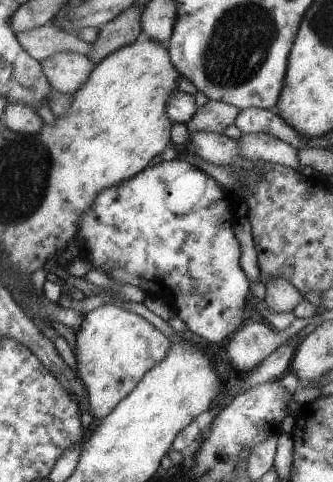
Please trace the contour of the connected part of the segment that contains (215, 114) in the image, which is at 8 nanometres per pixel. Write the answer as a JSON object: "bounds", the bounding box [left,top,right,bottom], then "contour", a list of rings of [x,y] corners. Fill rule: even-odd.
{"bounds":[186,100,239,134],"contour":[[[209,100],[186,121],[189,131],[206,131],[207,133],[221,134],[222,129],[234,124],[234,119],[239,113],[230,105]]]}

